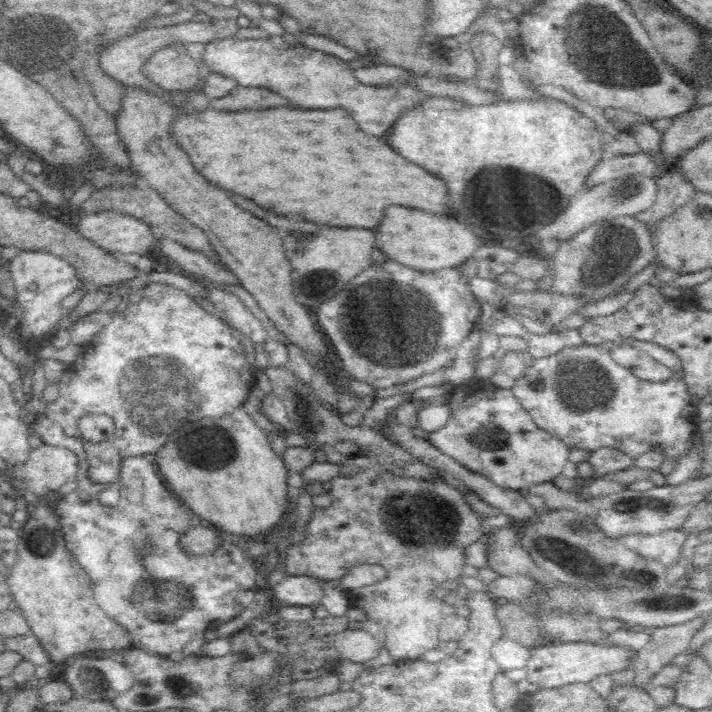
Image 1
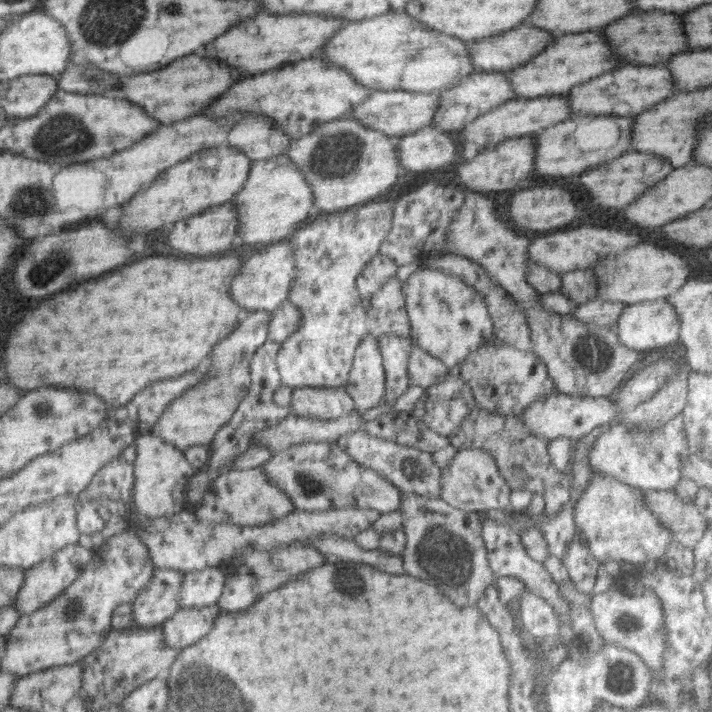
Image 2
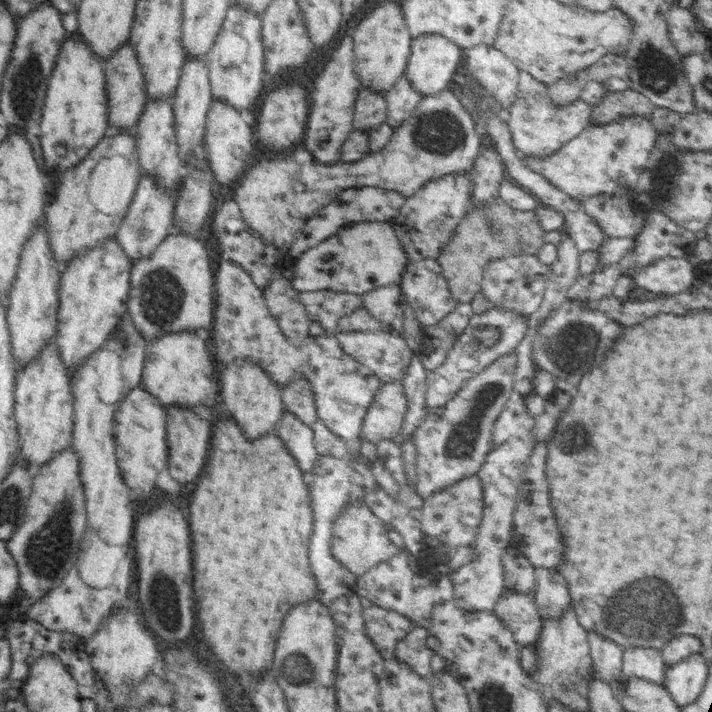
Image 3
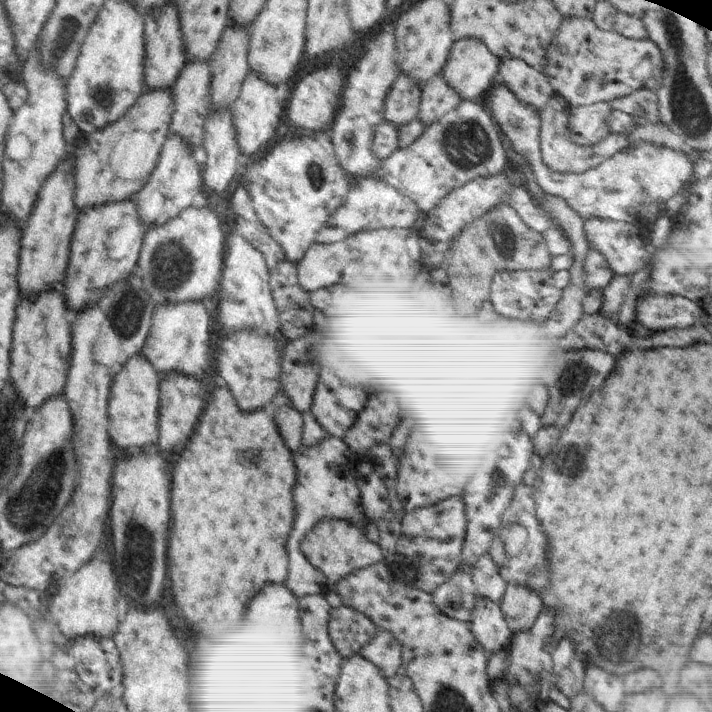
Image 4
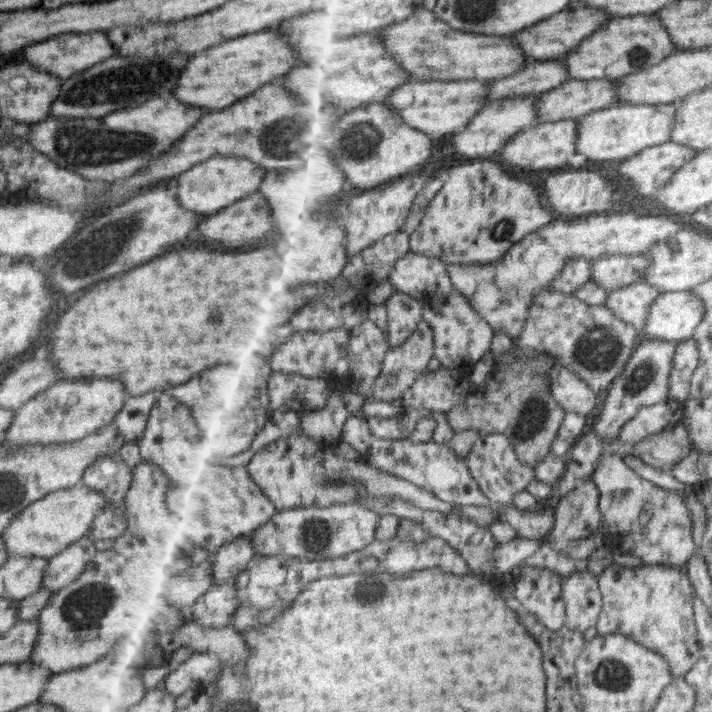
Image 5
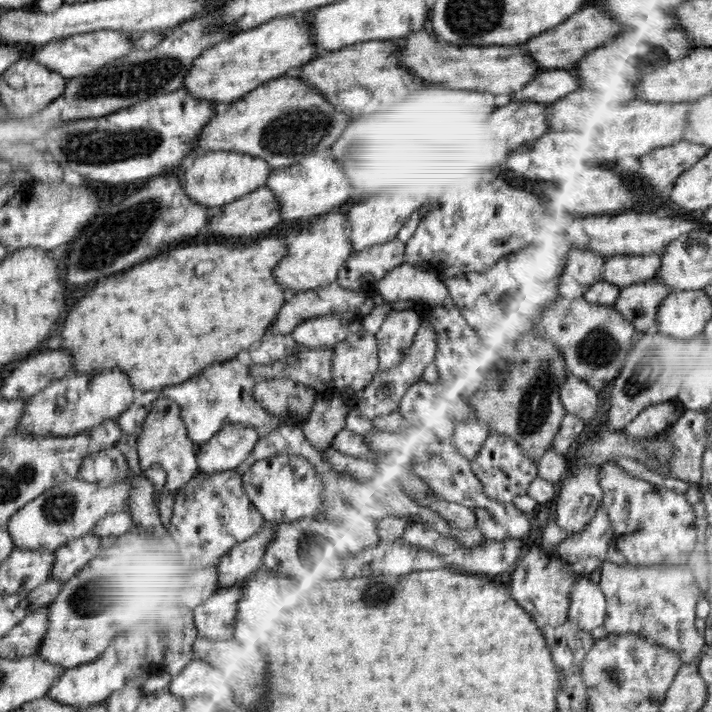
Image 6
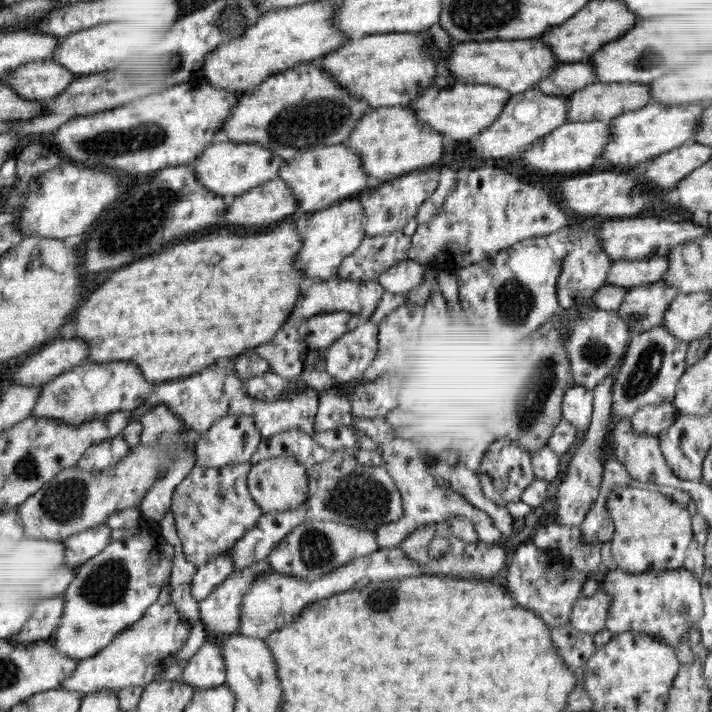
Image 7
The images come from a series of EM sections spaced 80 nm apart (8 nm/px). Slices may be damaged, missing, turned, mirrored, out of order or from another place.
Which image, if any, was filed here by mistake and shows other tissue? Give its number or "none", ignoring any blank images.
1

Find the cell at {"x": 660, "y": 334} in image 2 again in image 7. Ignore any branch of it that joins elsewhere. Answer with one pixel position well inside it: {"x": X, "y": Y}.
{"x": 691, "y": 316}

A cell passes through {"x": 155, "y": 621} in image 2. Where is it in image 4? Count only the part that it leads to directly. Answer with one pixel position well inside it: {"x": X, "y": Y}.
{"x": 488, "y": 621}

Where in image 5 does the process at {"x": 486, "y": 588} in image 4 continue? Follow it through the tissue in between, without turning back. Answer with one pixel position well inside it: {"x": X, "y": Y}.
{"x": 228, "y": 564}

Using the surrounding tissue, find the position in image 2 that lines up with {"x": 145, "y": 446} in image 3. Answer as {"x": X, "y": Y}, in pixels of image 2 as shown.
{"x": 198, "y": 190}

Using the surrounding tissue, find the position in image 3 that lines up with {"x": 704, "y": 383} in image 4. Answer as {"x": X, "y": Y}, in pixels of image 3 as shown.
{"x": 704, "y": 340}

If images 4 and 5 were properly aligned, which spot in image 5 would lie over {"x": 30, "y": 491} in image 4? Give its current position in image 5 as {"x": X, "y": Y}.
{"x": 84, "y": 135}

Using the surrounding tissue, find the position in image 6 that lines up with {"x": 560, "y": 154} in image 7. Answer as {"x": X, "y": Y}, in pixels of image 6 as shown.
{"x": 560, "y": 161}

